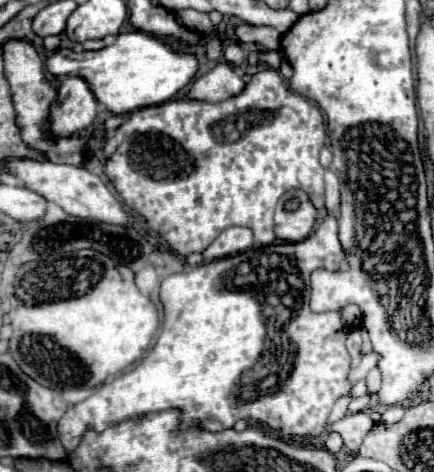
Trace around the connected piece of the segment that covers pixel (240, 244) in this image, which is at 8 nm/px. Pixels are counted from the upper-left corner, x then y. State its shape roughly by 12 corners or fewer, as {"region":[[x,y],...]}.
{"region":[[232,226],[202,252],[216,260],[246,252],[252,230]]}

